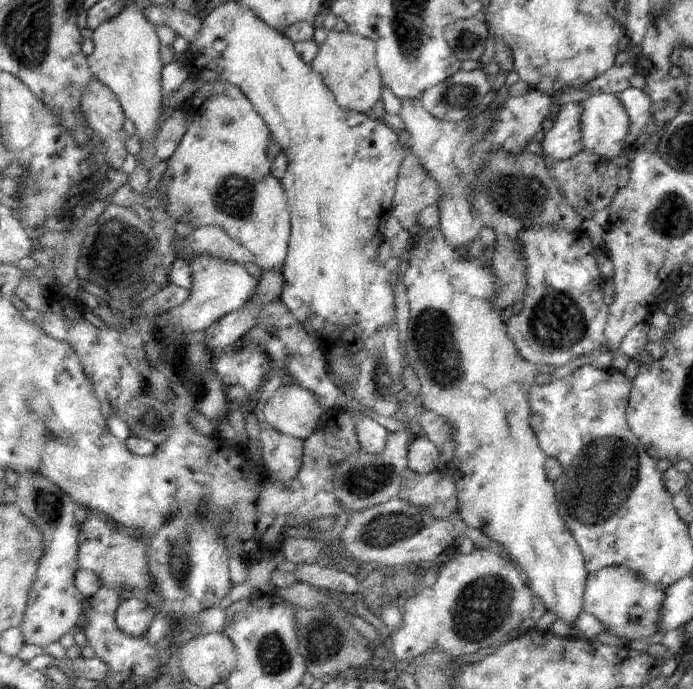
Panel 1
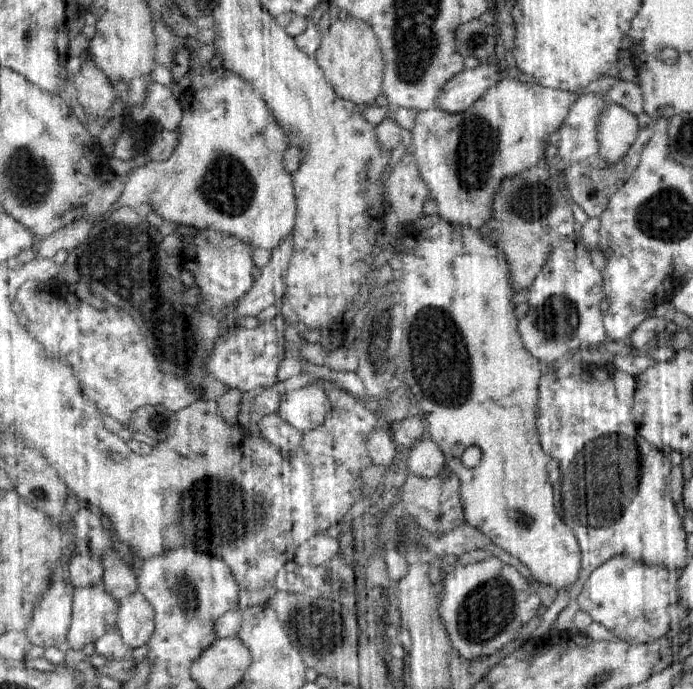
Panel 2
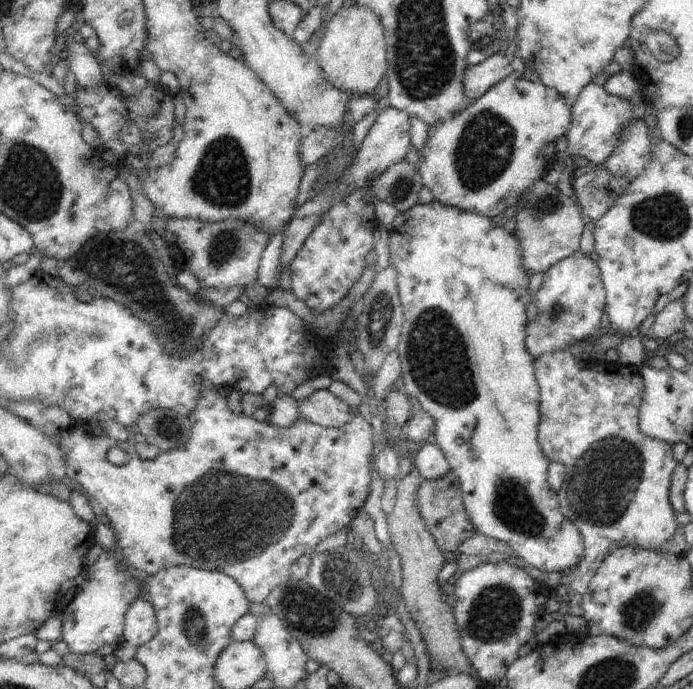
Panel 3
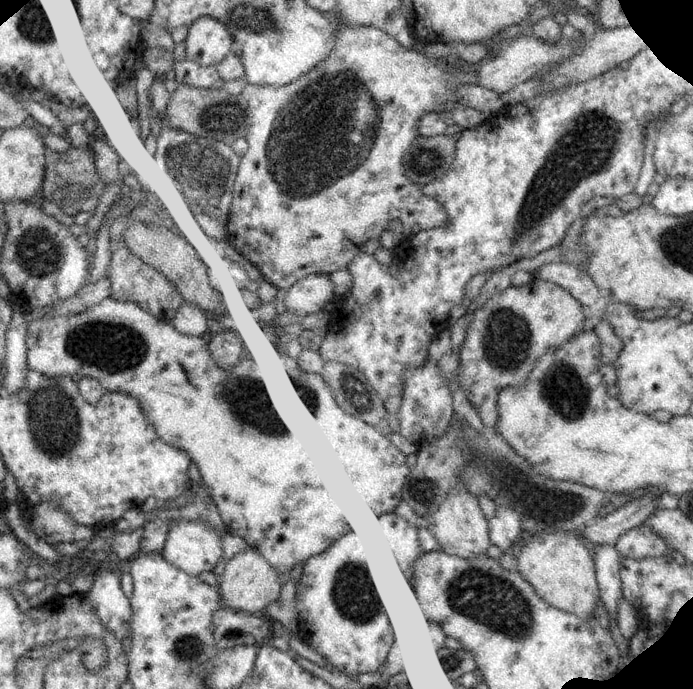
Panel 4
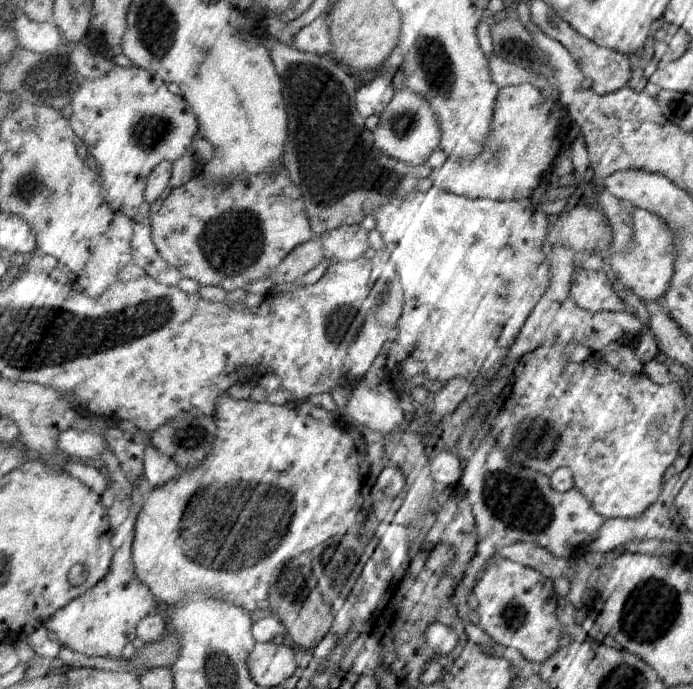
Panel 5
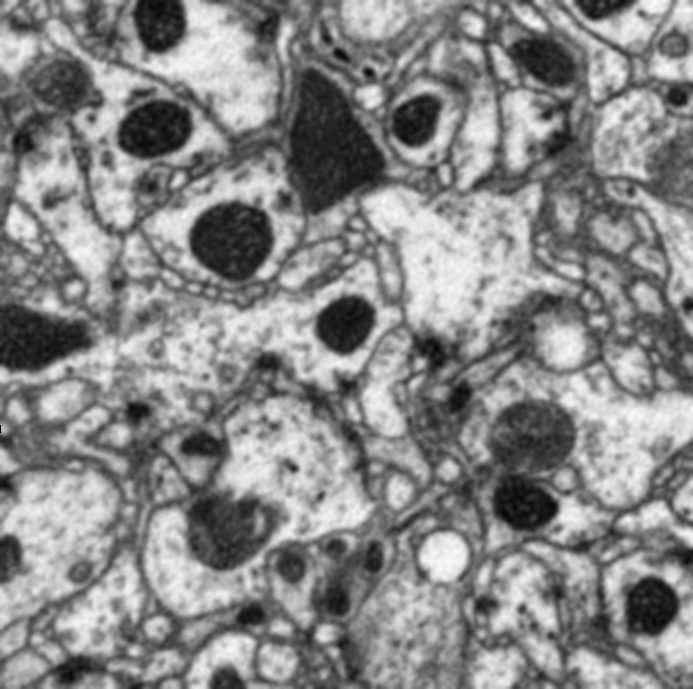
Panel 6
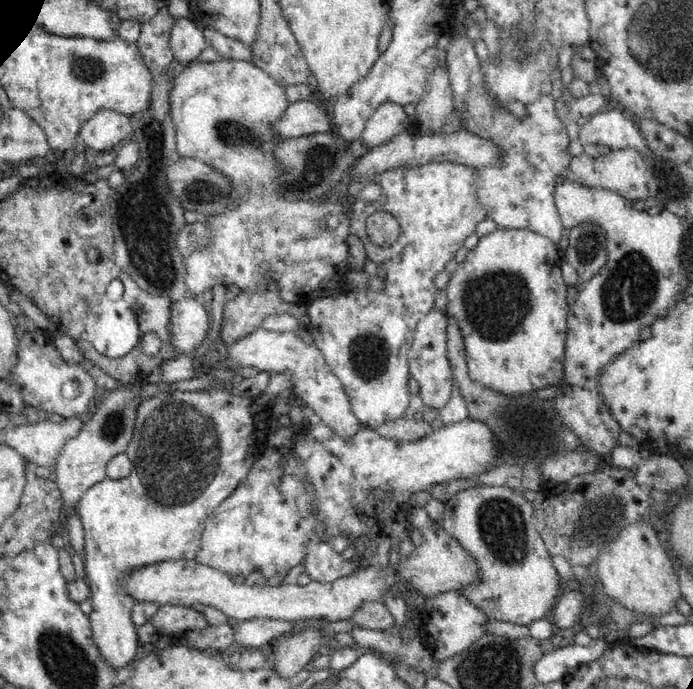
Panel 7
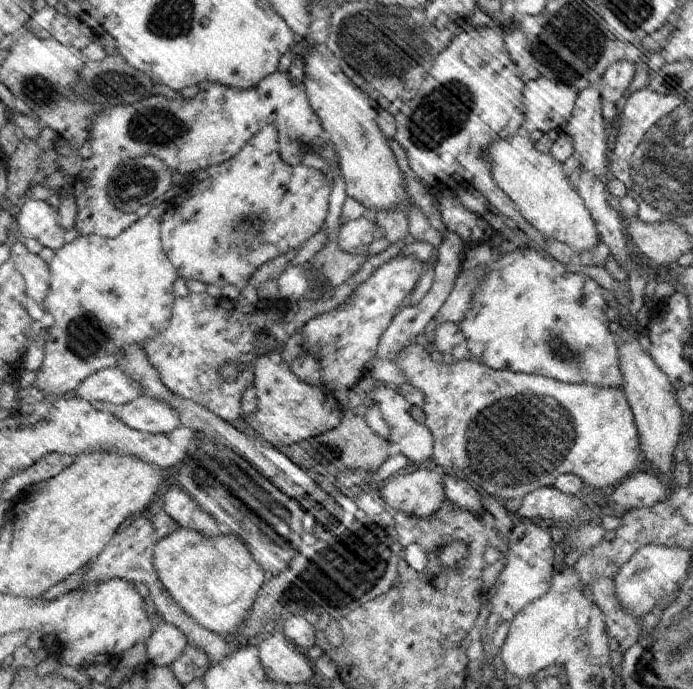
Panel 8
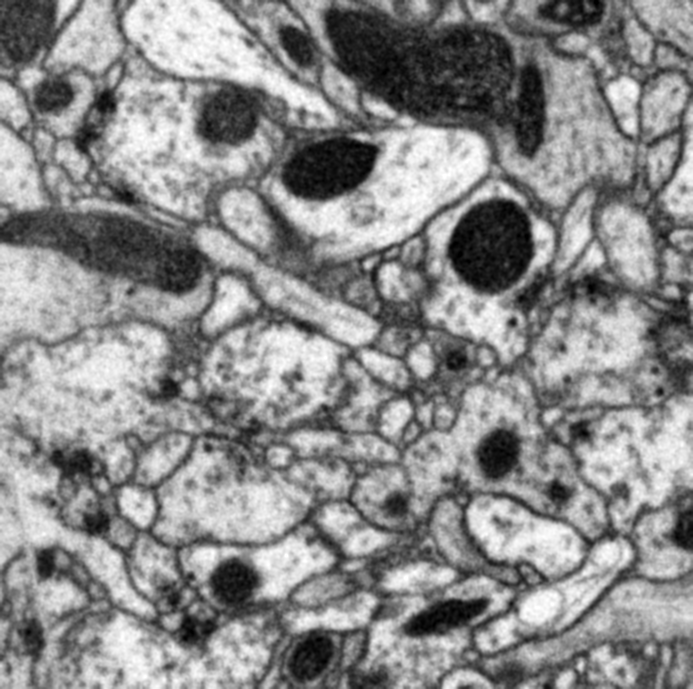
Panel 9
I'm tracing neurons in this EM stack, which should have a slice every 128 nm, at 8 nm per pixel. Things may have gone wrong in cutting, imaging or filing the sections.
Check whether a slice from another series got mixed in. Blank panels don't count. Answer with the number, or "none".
9

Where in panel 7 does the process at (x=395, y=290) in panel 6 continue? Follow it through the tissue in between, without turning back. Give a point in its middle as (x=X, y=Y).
(x=408, y=431)

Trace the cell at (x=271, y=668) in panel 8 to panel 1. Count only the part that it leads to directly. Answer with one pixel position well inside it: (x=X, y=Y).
(x=206, y=661)

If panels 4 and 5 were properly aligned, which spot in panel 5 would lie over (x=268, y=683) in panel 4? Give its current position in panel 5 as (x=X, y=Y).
(x=618, y=141)

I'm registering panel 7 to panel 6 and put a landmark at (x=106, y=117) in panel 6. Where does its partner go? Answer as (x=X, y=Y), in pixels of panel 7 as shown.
(x=663, y=249)

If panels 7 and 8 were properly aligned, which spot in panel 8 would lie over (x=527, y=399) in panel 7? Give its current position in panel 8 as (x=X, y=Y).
(x=304, y=161)

